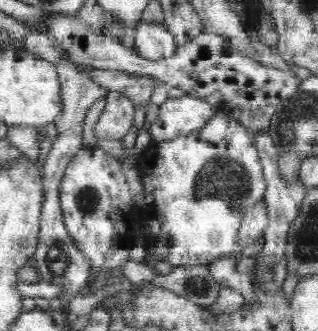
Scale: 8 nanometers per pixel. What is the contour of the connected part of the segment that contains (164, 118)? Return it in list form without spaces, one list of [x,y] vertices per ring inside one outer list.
[[[185,94],[180,98],[169,98],[159,105],[159,113],[151,124],[149,134],[156,142],[189,135],[204,128],[216,114],[215,105],[197,96]]]

